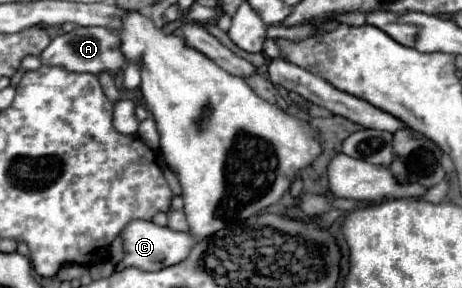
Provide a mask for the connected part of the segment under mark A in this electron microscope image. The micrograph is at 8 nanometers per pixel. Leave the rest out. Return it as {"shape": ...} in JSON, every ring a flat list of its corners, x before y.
{"shape":[[74,28,72,32,54,38,50,46,40,54,40,60,46,66,58,66,68,72,96,74,96,76,108,72,116,76,124,66,128,66,128,60,124,58,120,44,122,44,120,36,108,28]]}

